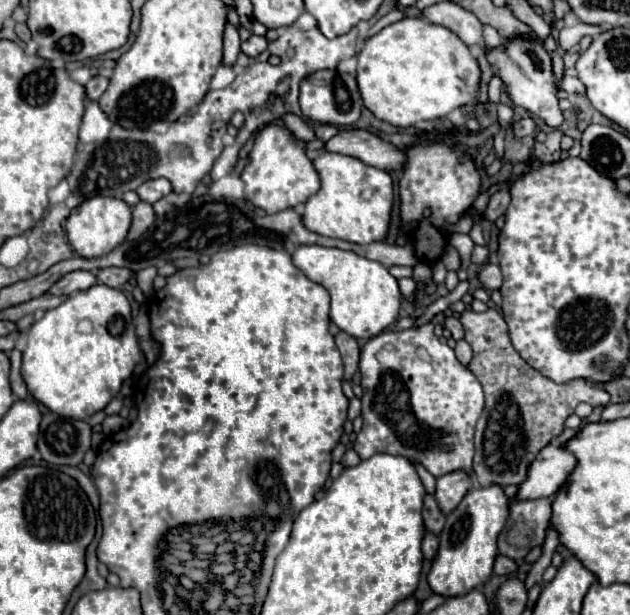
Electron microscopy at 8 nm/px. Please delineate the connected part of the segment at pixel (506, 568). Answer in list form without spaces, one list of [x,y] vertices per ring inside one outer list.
[[[497,556],[495,574],[497,576],[507,576],[507,574],[513,574],[513,572],[517,572],[517,564],[507,556]]]

